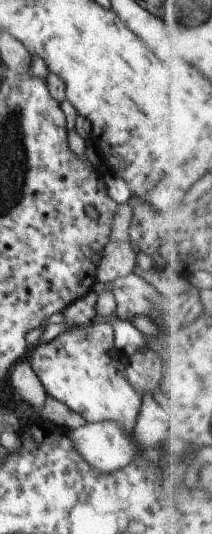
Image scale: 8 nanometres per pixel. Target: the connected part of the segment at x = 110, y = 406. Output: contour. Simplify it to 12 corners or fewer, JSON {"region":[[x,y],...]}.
{"region":[[89,291],[34,348],[45,396],[135,440],[142,404]]}

